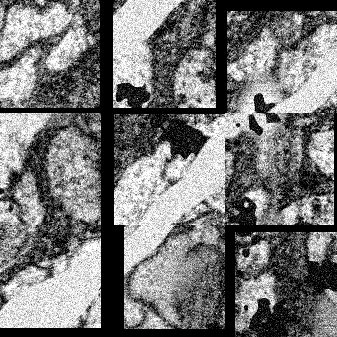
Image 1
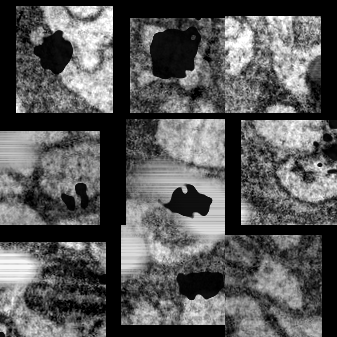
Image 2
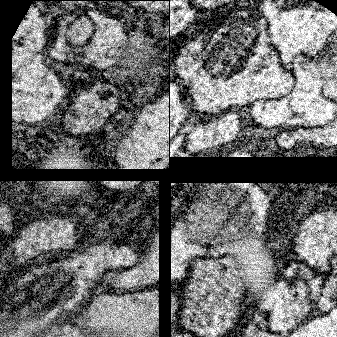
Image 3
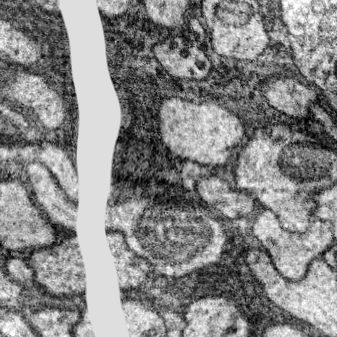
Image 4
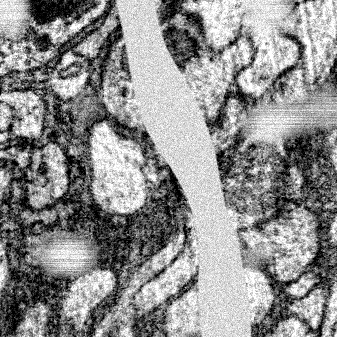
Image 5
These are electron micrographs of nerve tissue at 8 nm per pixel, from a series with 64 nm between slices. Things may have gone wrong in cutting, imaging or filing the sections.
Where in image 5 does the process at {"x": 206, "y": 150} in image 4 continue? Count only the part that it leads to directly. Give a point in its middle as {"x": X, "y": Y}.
{"x": 115, "y": 158}

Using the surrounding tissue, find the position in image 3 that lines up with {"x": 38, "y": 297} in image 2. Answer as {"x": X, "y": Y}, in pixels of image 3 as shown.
{"x": 221, "y": 69}

